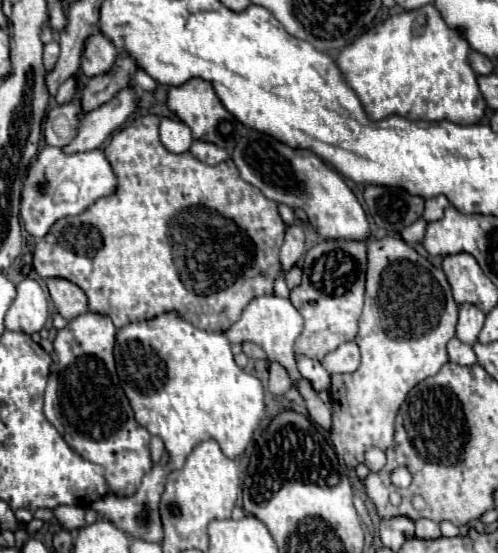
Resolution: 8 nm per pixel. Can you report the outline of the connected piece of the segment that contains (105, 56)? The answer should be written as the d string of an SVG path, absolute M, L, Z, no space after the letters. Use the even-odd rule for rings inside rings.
M95 31L85 41L81 55L81 73L85 77L95 77L99 73L105 73L113 65L117 55L119 55L117 47L101 31Z

